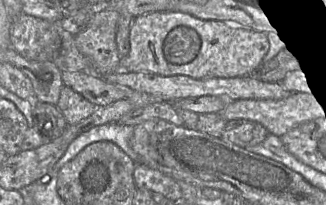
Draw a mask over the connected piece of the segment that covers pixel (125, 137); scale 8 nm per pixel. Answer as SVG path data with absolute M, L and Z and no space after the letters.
M118 122L93 127L92 129L80 134L68 146L64 155L56 163L52 169L52 177L57 174L65 163L72 160L86 146L98 141L111 141L119 146L136 165L141 164L139 157L131 146L131 138L133 135L134 126L127 126Z

